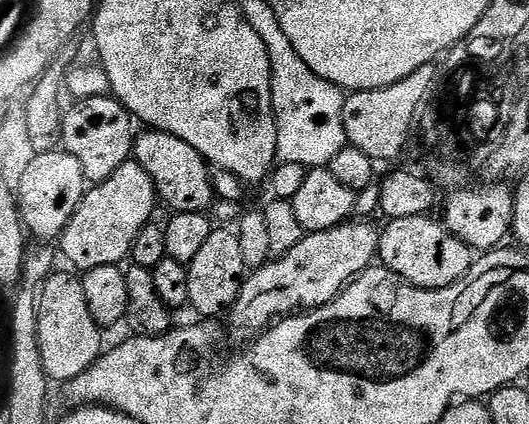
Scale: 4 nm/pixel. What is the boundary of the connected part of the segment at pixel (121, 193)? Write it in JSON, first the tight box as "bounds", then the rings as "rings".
{"bounds":[59,159,159,273],"rings":[[[129,159],[111,178],[102,184],[92,185],[79,202],[71,222],[61,232],[59,245],[61,252],[82,273],[95,270],[99,266],[120,265],[121,260],[130,259],[135,238],[139,230],[153,219],[153,211],[159,208],[159,197],[147,170],[136,160]]]}

